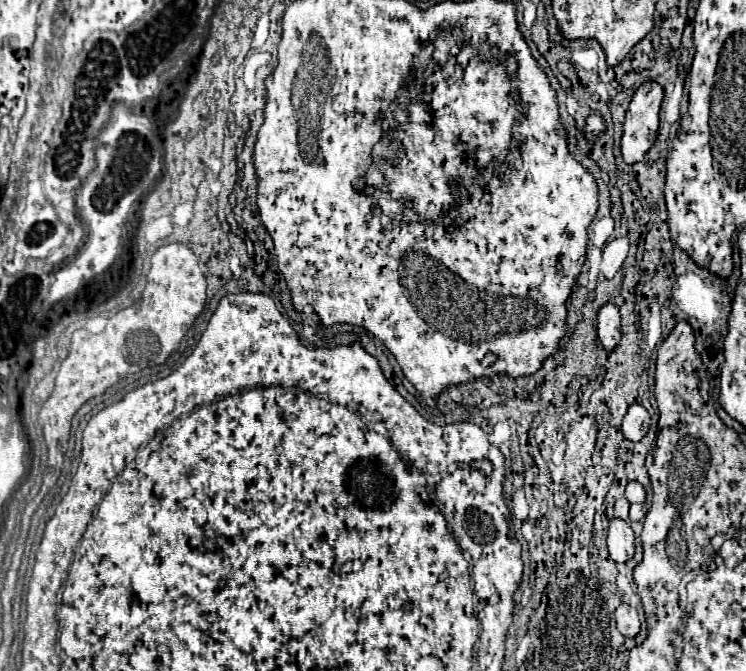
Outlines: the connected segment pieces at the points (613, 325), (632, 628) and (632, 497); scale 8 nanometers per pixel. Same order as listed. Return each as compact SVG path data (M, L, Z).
M606 304L598 312L598 340L606 352L612 352L620 342L620 312L614 304Z
M620 604L614 612L614 620L618 624L618 630L626 636L626 638L634 638L640 630L640 620L638 620L638 612L628 606L628 604Z
M628 482L628 486L626 486L626 498L628 498L628 502L638 502L638 504L642 504L644 502L644 498L646 498L646 492L644 492L644 486L640 484L640 482Z

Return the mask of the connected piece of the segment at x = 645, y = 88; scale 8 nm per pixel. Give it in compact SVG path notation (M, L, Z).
M654 80L644 82L634 92L624 120L622 158L626 164L640 162L656 142L658 112L662 98L664 98L664 88Z

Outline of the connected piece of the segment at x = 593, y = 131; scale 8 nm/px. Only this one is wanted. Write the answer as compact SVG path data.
M590 116L588 120L586 120L586 134L588 136L598 136L600 132L604 132L606 128L604 128L604 124L602 124L602 118L598 118L598 116Z

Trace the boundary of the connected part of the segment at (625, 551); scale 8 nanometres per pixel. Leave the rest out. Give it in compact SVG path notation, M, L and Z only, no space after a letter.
M622 518L610 520L608 526L608 552L618 564L628 562L634 556L634 532L630 524Z

